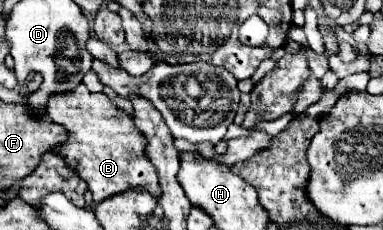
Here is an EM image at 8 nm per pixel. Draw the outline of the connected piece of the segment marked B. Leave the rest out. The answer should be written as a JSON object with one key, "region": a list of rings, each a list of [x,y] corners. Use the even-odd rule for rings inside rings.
{"region":[[[77,84],[75,92],[51,96],[45,114],[49,120],[67,128],[67,144],[55,148],[55,154],[59,154],[65,164],[89,184],[95,204],[135,186],[149,190],[153,196],[161,194],[157,172],[145,156],[143,134],[135,128],[133,118],[111,104],[105,94],[89,92],[85,84]]]}

